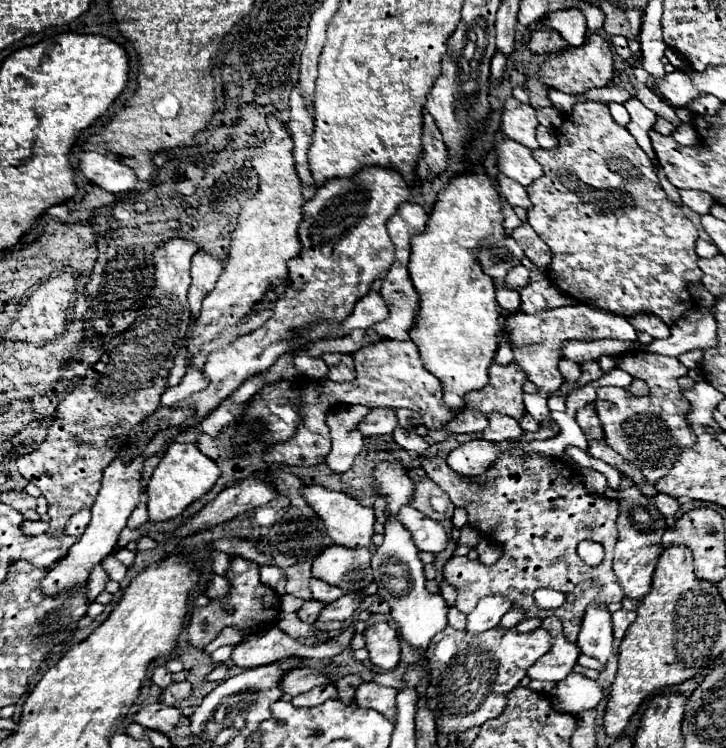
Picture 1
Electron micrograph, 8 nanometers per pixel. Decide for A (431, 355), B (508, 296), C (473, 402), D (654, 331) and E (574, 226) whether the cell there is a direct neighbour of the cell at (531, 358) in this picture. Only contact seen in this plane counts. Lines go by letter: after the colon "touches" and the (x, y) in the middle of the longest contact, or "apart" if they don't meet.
A: touches (500, 327)
B: touches (511, 312)
C: touches (522, 369)
D: touches (631, 324)
E: touches (603, 309)

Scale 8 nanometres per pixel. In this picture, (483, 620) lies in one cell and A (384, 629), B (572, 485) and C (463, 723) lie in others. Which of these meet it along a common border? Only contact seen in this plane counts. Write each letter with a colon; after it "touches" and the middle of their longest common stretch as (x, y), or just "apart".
A: apart
B: touches (491, 595)
C: touches (480, 632)

